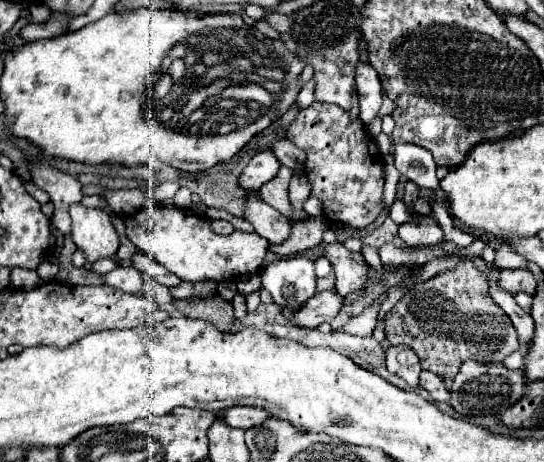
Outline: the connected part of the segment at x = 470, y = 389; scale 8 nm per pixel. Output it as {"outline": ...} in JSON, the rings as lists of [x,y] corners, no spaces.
{"outline":[[[466,360],[460,366],[460,372],[456,374],[452,382],[452,394],[450,394],[450,406],[460,412],[462,416],[490,416],[500,414],[502,410],[514,406],[526,392],[526,374],[524,370],[510,370],[504,364],[492,364],[492,362],[474,362]]]}

